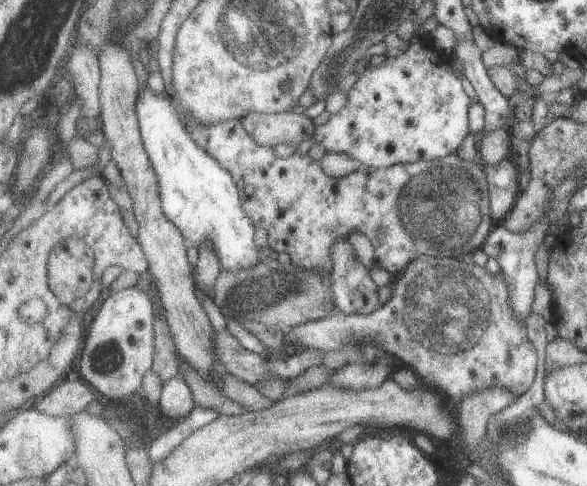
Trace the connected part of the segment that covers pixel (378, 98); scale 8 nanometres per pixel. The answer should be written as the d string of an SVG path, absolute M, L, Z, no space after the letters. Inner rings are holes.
M390 60L378 67L376 70L370 68L364 77L360 79L359 82L354 86L354 88L349 90L348 101L346 106L334 113L329 121L323 125L317 126L316 131L316 142L321 144L328 153L336 152L336 154L347 154L350 158L358 160L364 166L370 166L370 168L390 168L392 166L398 166L403 164L415 163L421 160L431 161L436 160L437 158L447 157L450 155L455 155L462 148L462 144L466 142L466 138L470 136L471 133L471 120L470 120L470 111L472 110L472 105L474 99L468 96L468 92L464 90L464 84L462 80L456 76L456 72L452 70L451 63L442 64L442 70L440 70L440 64L436 62L428 74L406 74L406 76L400 76L400 74L390 74Z

